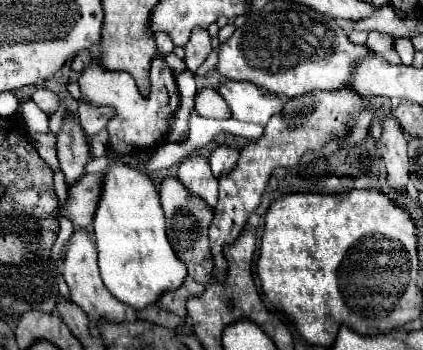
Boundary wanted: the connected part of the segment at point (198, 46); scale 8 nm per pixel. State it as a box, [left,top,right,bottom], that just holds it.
[184,27,212,73]

